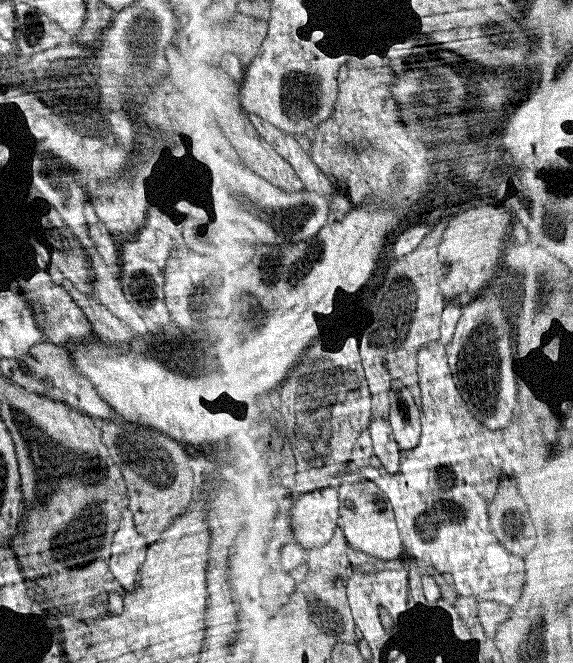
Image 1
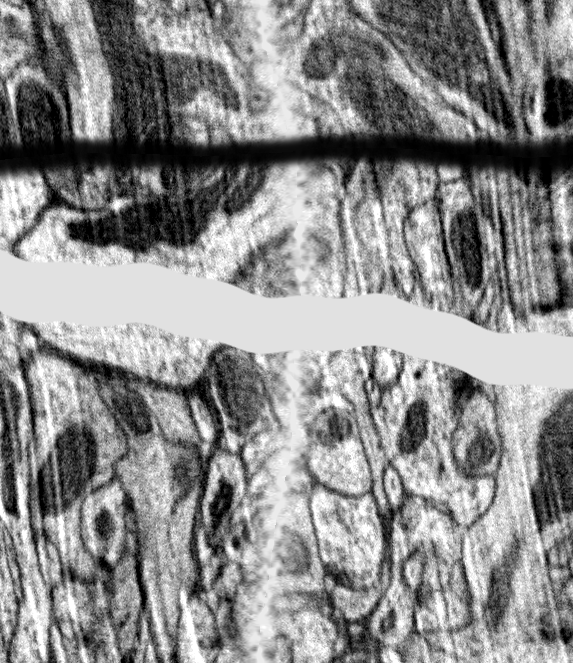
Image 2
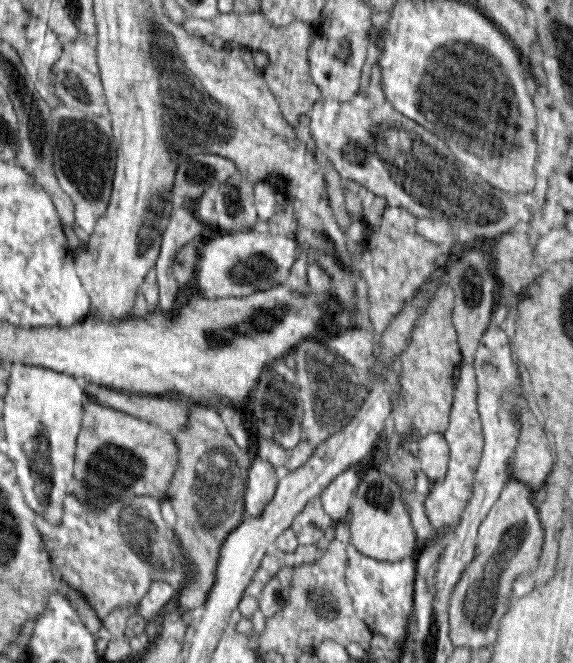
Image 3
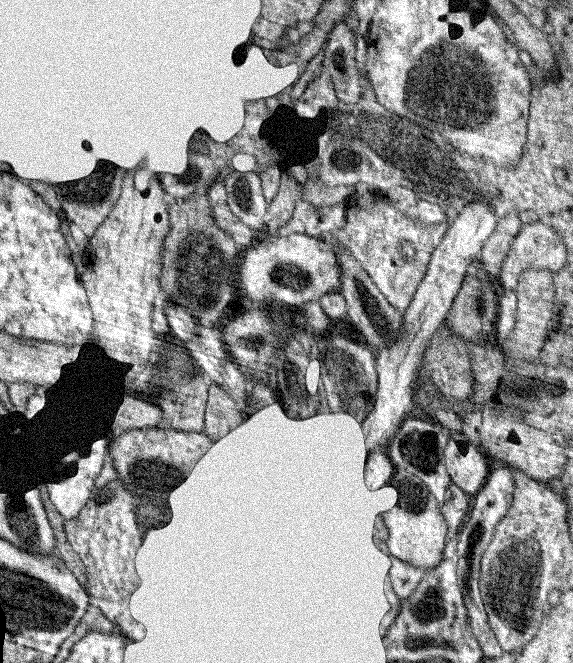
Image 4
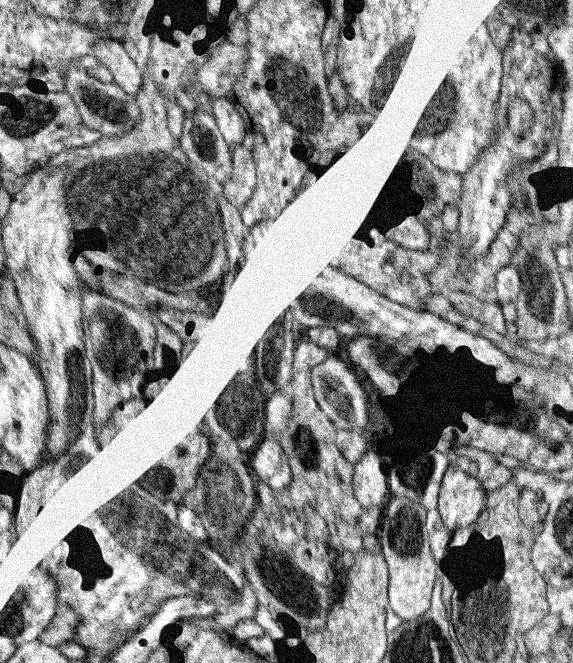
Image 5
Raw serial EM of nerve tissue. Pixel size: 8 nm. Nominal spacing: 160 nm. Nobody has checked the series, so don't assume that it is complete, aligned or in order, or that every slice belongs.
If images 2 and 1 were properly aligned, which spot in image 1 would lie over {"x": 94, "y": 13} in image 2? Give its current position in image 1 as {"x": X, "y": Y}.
{"x": 104, "y": 69}

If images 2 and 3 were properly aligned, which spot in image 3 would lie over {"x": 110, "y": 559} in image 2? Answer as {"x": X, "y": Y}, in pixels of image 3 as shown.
{"x": 150, "y": 567}

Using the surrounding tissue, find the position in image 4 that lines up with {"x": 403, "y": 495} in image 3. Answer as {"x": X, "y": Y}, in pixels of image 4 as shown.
{"x": 433, "y": 491}

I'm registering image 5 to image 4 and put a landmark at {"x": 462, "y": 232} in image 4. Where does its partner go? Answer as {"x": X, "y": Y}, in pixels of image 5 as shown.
{"x": 463, "y": 265}

